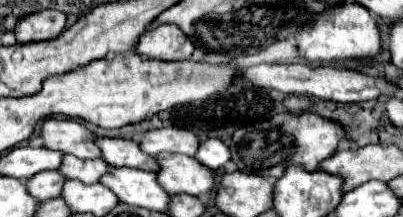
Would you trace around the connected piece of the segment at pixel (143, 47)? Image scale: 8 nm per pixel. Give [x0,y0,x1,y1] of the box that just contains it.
[136,25,194,61]

